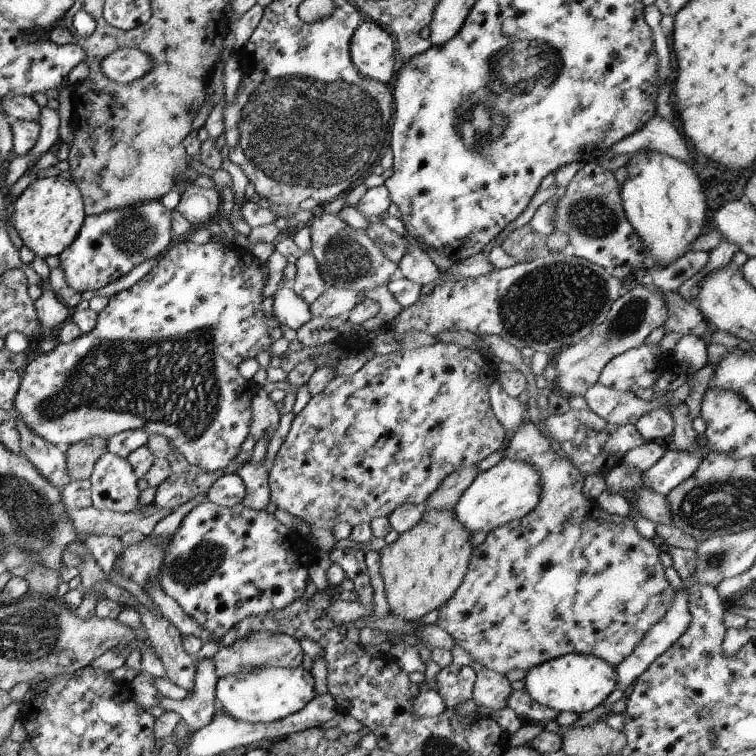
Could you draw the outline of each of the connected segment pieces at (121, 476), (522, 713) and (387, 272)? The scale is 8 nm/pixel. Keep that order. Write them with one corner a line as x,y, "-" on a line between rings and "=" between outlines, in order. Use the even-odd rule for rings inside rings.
107,451
93,464
88,480
92,508
125,513
142,508
137,478
126,458
=
523,689
511,690
506,701
506,707
511,708
523,724
543,725
549,721
555,721
558,714
551,708
545,708
545,706
534,702
=
321,214
309,224
310,252
325,286
355,288
357,292
370,291
387,285
397,275
397,264
389,262
379,248
366,236
364,230
350,228
338,215

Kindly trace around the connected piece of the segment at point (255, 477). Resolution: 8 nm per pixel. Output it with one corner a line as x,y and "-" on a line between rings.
265,458
259,464
246,461
241,467
245,488
242,504
252,510
264,510
270,500
269,471
264,467
264,461

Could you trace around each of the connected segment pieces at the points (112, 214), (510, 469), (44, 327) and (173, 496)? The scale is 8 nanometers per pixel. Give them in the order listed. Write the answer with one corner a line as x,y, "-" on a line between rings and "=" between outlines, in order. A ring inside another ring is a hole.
160,200
86,216
75,240
58,255
65,283
74,292
96,291
125,276
141,262
157,259
172,240
170,223
169,210
=
503,457
489,470
480,472
471,485
459,496
457,504
452,509
453,516
467,534
489,533
534,510
538,504
539,492
541,492
539,484
539,474
533,466
=
48,278
41,279
38,283
41,288
40,296
32,301
39,322
40,332
37,334
37,348
40,353
53,350
58,342
55,340
56,329
63,320
70,317
71,312
59,303
55,294
49,288
=
172,448
164,457
169,464
170,474
155,490
152,504
158,508
173,510
195,498
197,494
207,493
211,484
224,474
222,470
207,471
188,464
185,458

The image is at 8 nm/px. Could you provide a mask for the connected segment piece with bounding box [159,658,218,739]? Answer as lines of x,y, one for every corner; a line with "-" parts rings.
211,659
195,661
193,692
183,700
171,700
163,696
159,698
159,707
177,712
180,721
189,730
189,734
187,734
189,739
195,731
209,724
216,712
214,687
217,680

